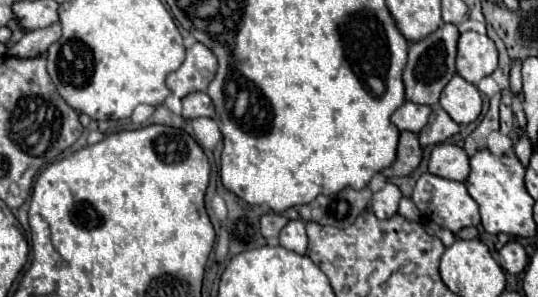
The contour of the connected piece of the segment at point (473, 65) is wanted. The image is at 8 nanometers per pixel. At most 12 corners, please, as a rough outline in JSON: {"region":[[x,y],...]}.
{"region":[[460,35],[456,69],[478,85],[498,67],[498,51],[486,35]]}

